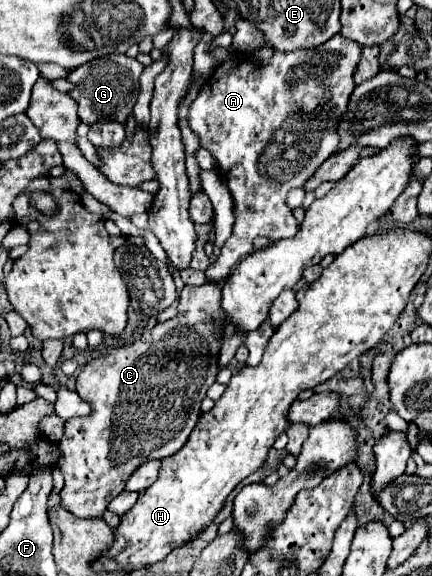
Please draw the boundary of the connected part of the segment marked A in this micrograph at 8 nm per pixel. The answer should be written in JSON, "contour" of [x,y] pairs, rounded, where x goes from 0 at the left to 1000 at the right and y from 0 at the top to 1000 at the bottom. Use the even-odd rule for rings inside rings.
{"contour":[[[773,61],[764,71],[731,85],[690,85],[671,92],[634,92],[620,116],[588,116],[583,106],[556,102],[509,109],[491,134],[472,144],[458,168],[435,193],[435,217],[463,238],[463,255],[481,259],[505,293],[519,293],[528,328],[542,345],[542,391],[537,408],[519,422],[505,453],[477,467],[477,481],[500,491],[523,484],[537,464],[588,436],[593,411],[620,411],[625,418],[681,411],[690,405],[690,384],[676,363],[662,356],[662,339],[676,328],[704,325],[731,293],[773,266],[787,252],[778,238],[778,217],[806,186],[806,168],[819,155],[819,123],[833,109],[833,78],[806,71],[792,61]],[[755,189],[792,189],[782,203],[764,203]]]}

